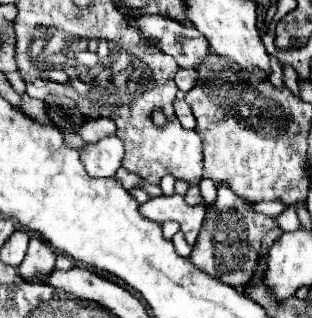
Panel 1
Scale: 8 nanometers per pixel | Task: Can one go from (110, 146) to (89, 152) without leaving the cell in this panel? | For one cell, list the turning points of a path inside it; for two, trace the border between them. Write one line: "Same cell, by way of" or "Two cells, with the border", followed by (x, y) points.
Same cell, by way of (99, 147)

